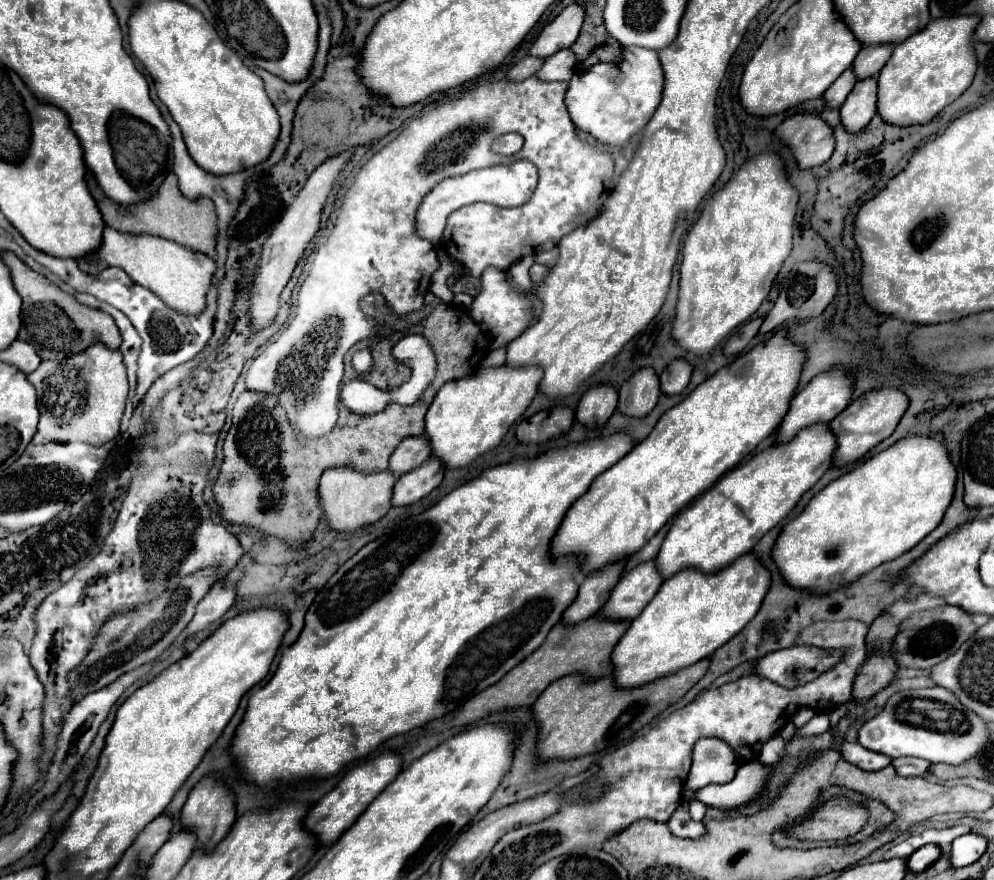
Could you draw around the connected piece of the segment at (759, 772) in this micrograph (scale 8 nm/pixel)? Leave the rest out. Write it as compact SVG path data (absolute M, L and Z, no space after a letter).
M758 761L744 763L730 783L702 787L694 793L694 799L702 801L704 805L712 805L720 809L738 807L738 805L748 803L760 793L760 787L766 781L766 777L768 777L766 765Z

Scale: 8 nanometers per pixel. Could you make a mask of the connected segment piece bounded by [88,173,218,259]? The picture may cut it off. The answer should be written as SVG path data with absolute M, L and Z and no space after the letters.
M88 173L88 187L92 197L96 199L96 205L104 217L106 225L112 225L112 229L120 229L120 233L152 233L156 237L166 237L170 241L176 241L188 249L196 249L204 255L210 255L216 259L216 239L218 239L218 221L216 221L216 209L210 199L198 199L188 201L176 183L176 175L170 173L158 193L140 205L118 205L112 199L104 195L104 191L94 181L92 173Z

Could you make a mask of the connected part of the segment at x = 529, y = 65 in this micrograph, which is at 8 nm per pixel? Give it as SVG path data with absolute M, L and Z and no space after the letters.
M524 57L520 63L516 63L508 73L508 81L522 81L524 77L532 77L540 65L544 63L544 59L538 59L538 57Z

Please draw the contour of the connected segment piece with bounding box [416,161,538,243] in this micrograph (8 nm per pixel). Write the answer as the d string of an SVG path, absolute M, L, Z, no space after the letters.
M516 161L512 165L496 165L480 171L470 171L460 177L444 179L440 185L436 185L422 201L418 209L418 225L416 231L422 239L428 239L432 243L438 243L446 225L446 219L452 211L468 205L468 203L492 203L496 207L518 207L524 205L538 183L538 171L530 161Z

